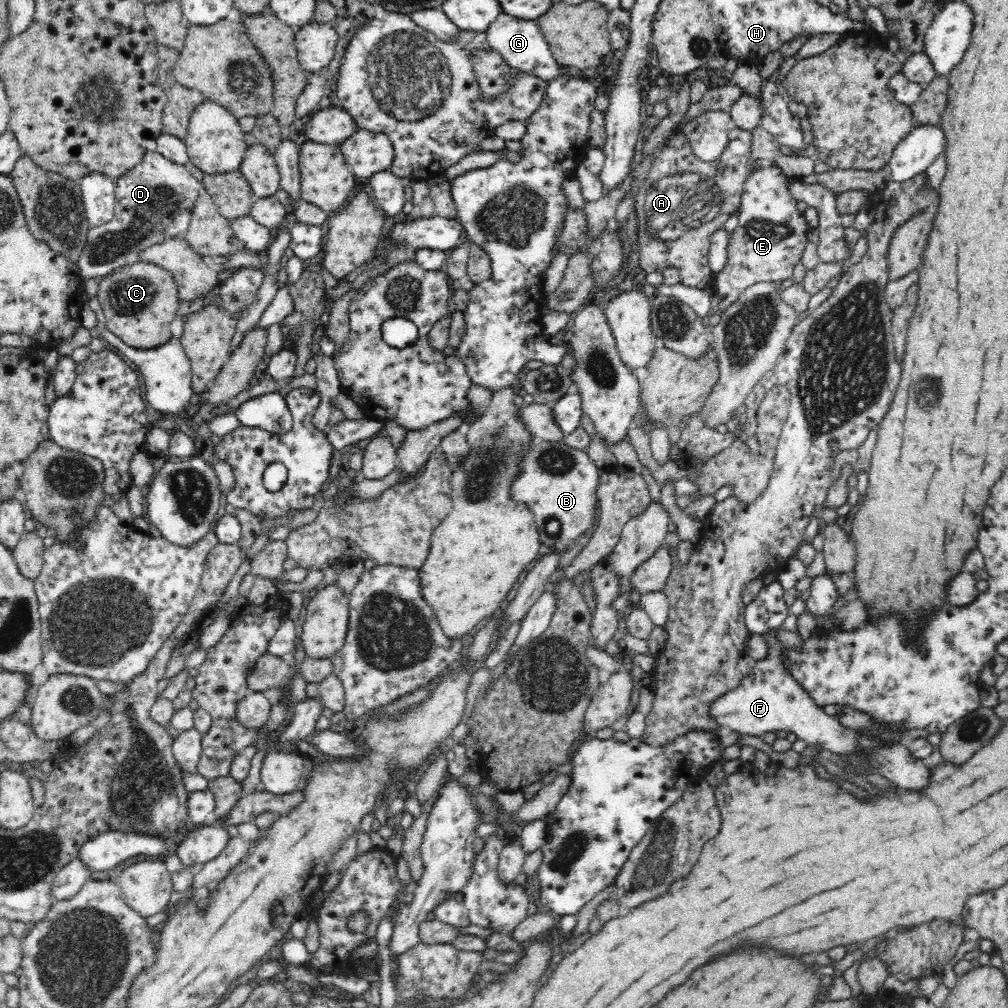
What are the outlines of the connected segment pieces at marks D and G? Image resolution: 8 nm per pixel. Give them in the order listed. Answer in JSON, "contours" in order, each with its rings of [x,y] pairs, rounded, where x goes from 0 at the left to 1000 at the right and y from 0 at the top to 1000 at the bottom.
{"contours":[[[[156,149],[145,150],[137,163],[114,178],[114,214],[109,220],[89,226],[86,230],[83,246],[79,249],[75,260],[81,277],[105,274],[113,270],[117,264],[137,260],[137,250],[143,246],[172,234],[182,234],[188,222],[190,206],[199,187],[200,183],[194,179],[194,176],[188,174],[186,164],[175,163],[163,157]]],[[[496,13],[492,20],[484,25],[481,33],[487,48],[501,60],[504,66],[528,73],[542,81],[556,74],[558,65],[548,58],[546,46],[530,21],[516,20]]]]}

